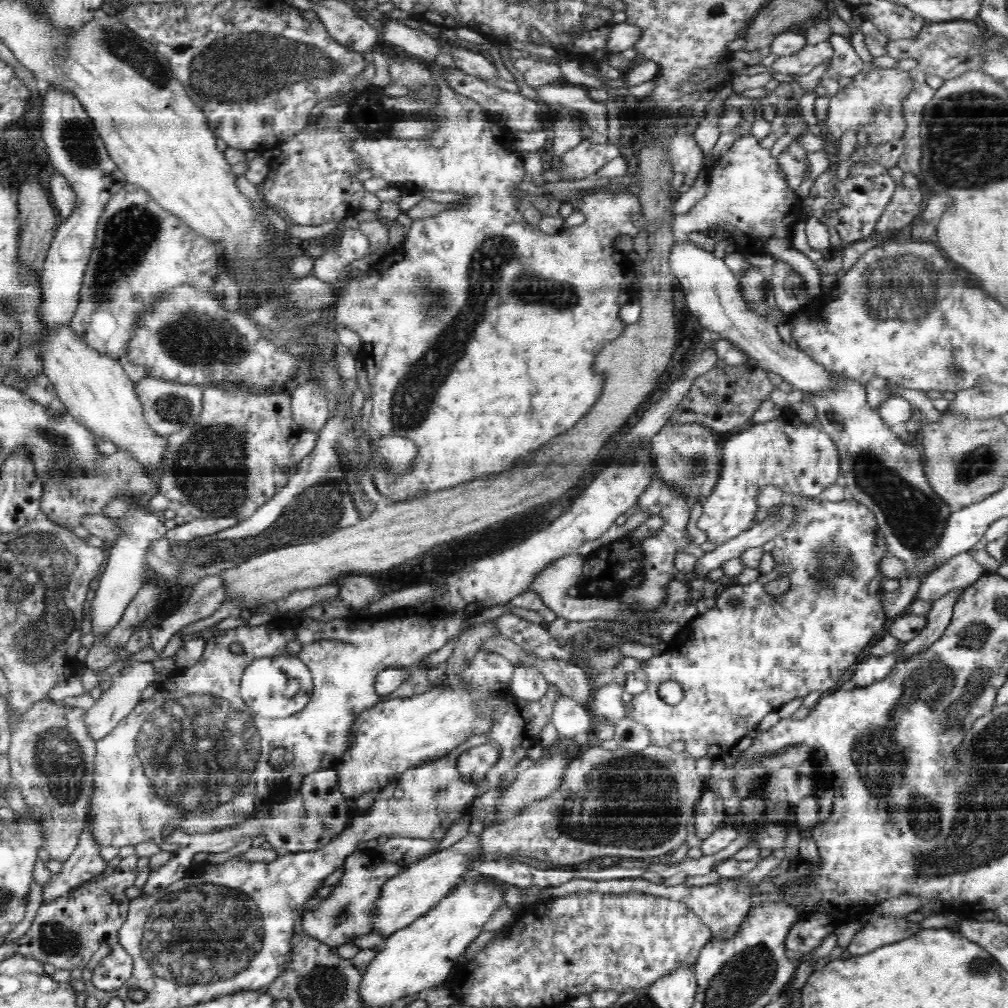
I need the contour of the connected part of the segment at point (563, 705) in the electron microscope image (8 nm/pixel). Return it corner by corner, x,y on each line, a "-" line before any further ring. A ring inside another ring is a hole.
563,694
563,698
555,703
554,719
551,722
560,737
574,739
577,734
588,734
589,730
593,730
595,718
587,707

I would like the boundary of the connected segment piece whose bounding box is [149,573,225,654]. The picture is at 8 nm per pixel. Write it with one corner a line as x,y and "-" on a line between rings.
221,573
207,576
190,591
190,597
160,624
150,628
151,644
156,653
164,649
166,643
180,632
184,626
206,618
221,605
225,591
222,590

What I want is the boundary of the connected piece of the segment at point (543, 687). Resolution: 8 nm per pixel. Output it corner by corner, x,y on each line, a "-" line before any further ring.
516,665
512,671
510,685
514,696
537,701
546,694
549,682
536,667

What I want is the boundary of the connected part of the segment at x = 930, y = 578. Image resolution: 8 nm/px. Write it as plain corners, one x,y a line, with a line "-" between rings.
970,553
957,554
926,576
924,582
918,586
914,601
934,602
950,589
969,587
984,574
986,574
984,566
980,565

